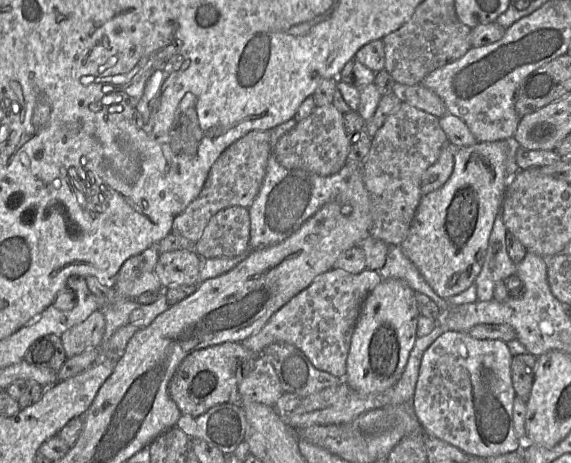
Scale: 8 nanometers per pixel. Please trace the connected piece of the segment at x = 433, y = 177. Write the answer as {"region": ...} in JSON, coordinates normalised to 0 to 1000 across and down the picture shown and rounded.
{"region":[[[783,305],[765,348],[743,371],[736,395],[739,423],[772,406],[785,391],[795,367],[795,333],[800,320]]]}

